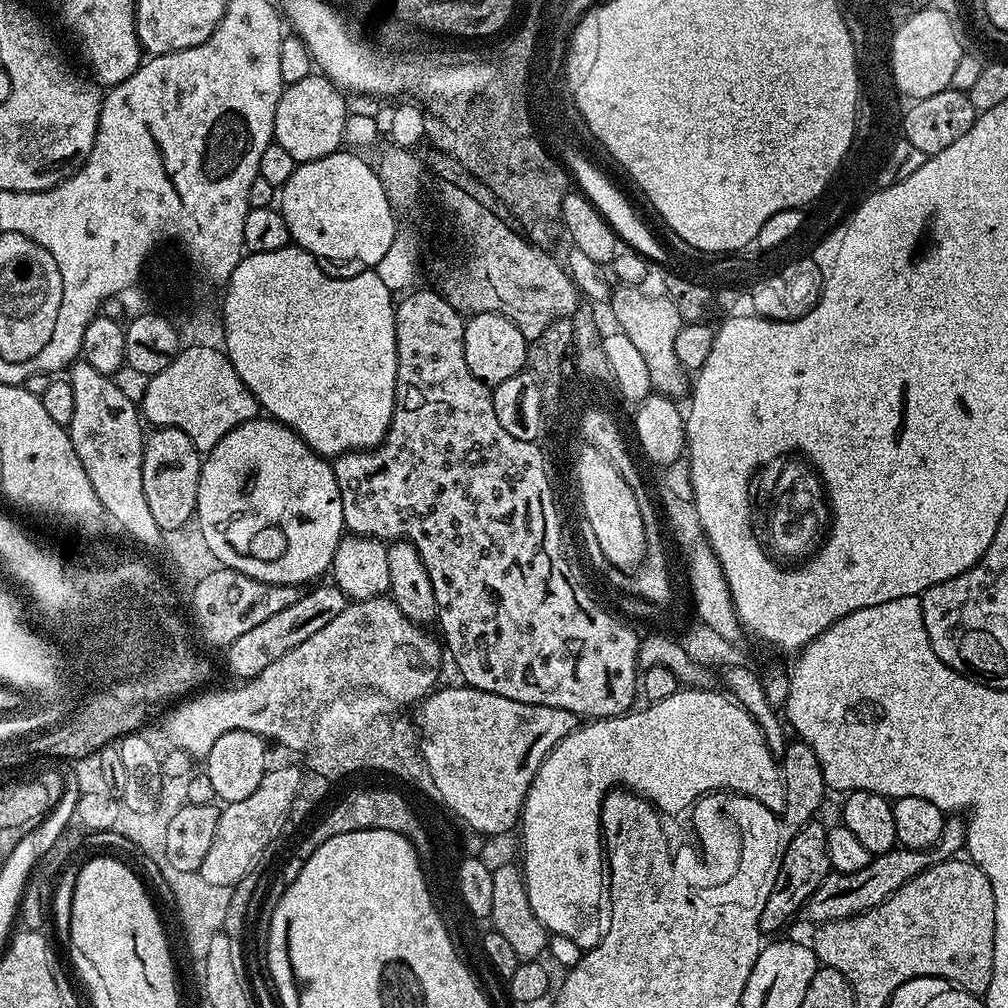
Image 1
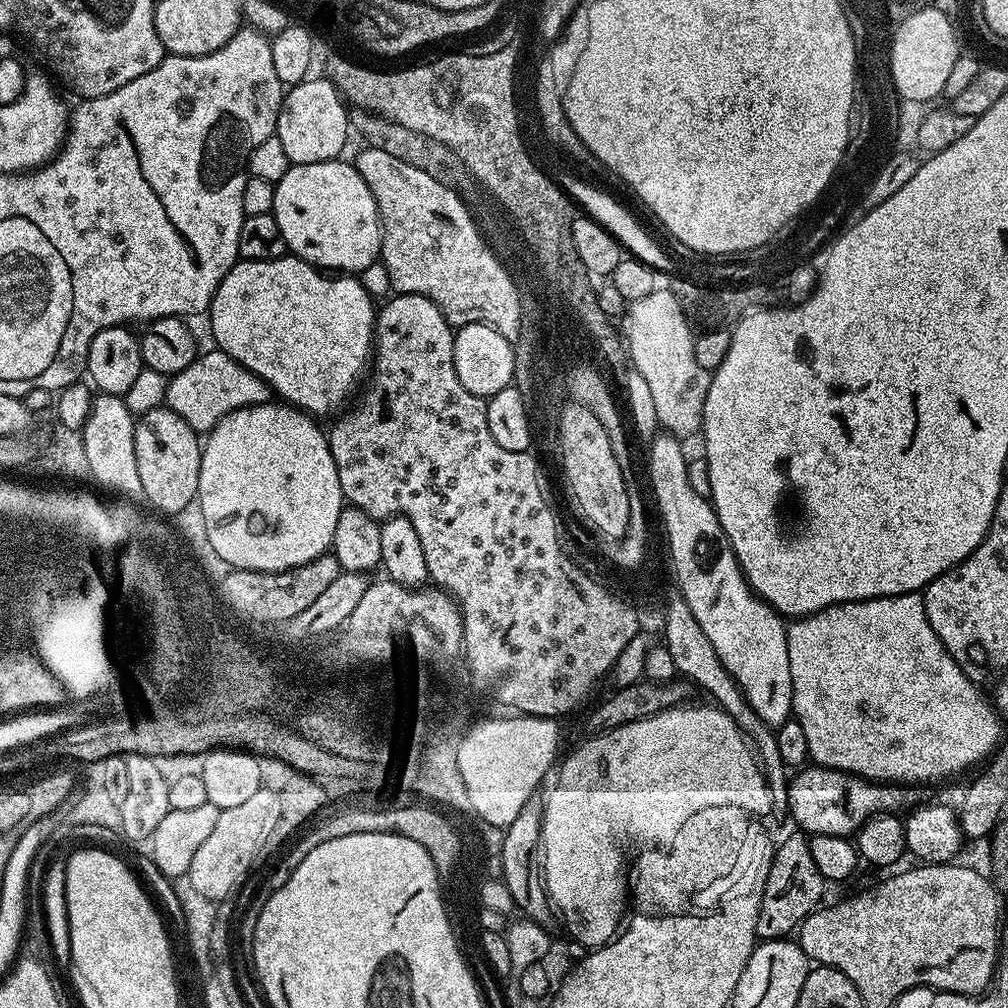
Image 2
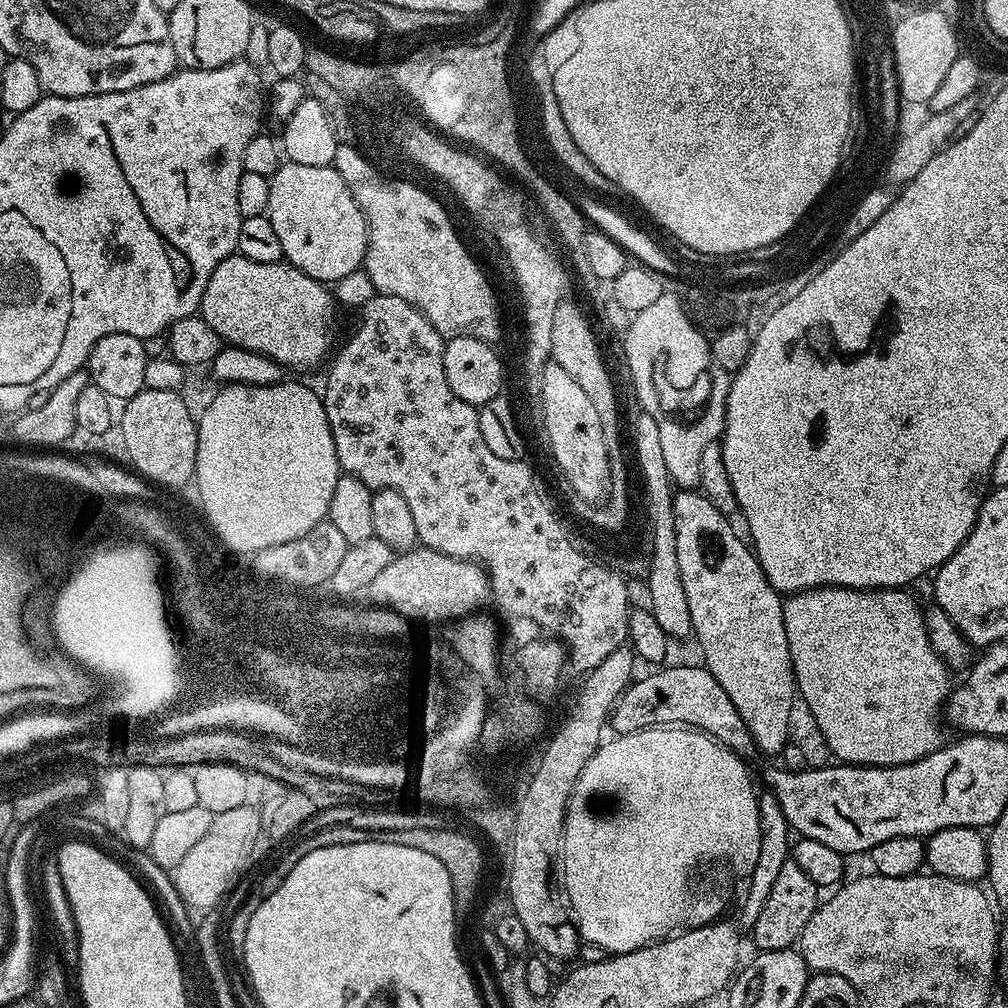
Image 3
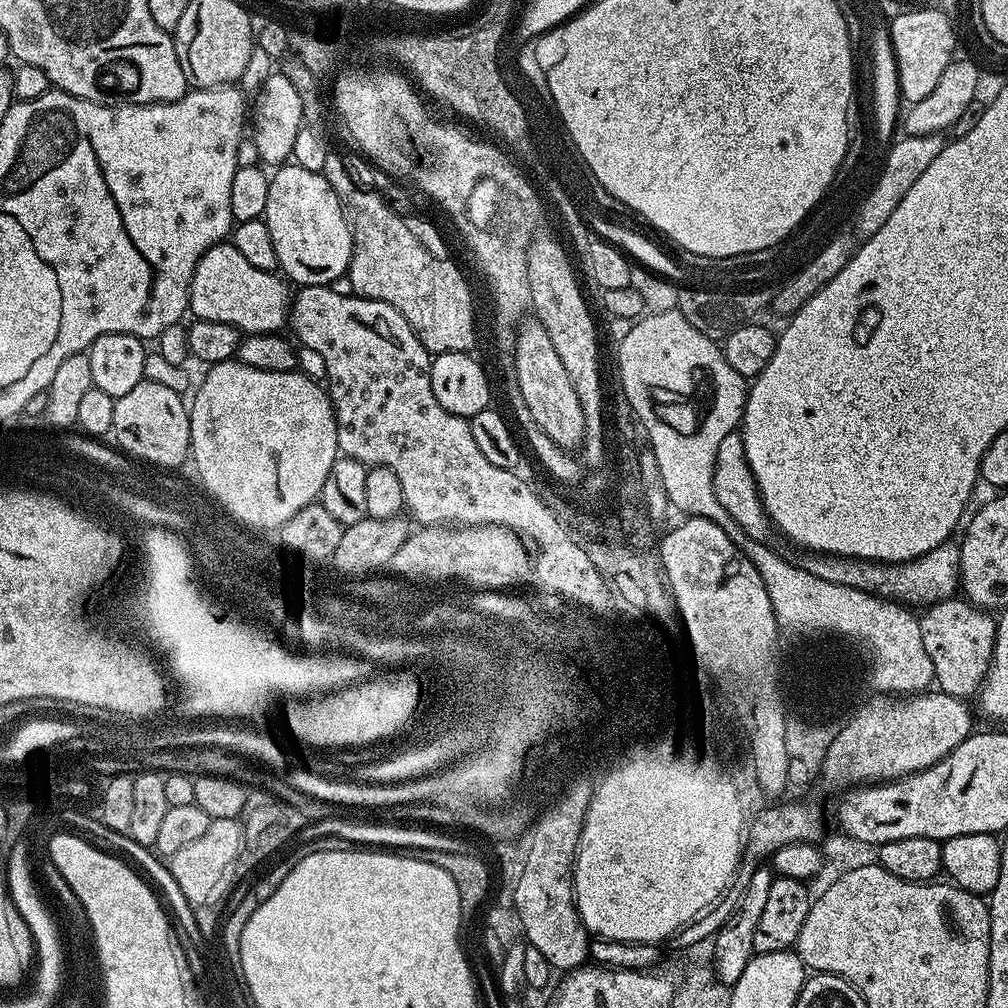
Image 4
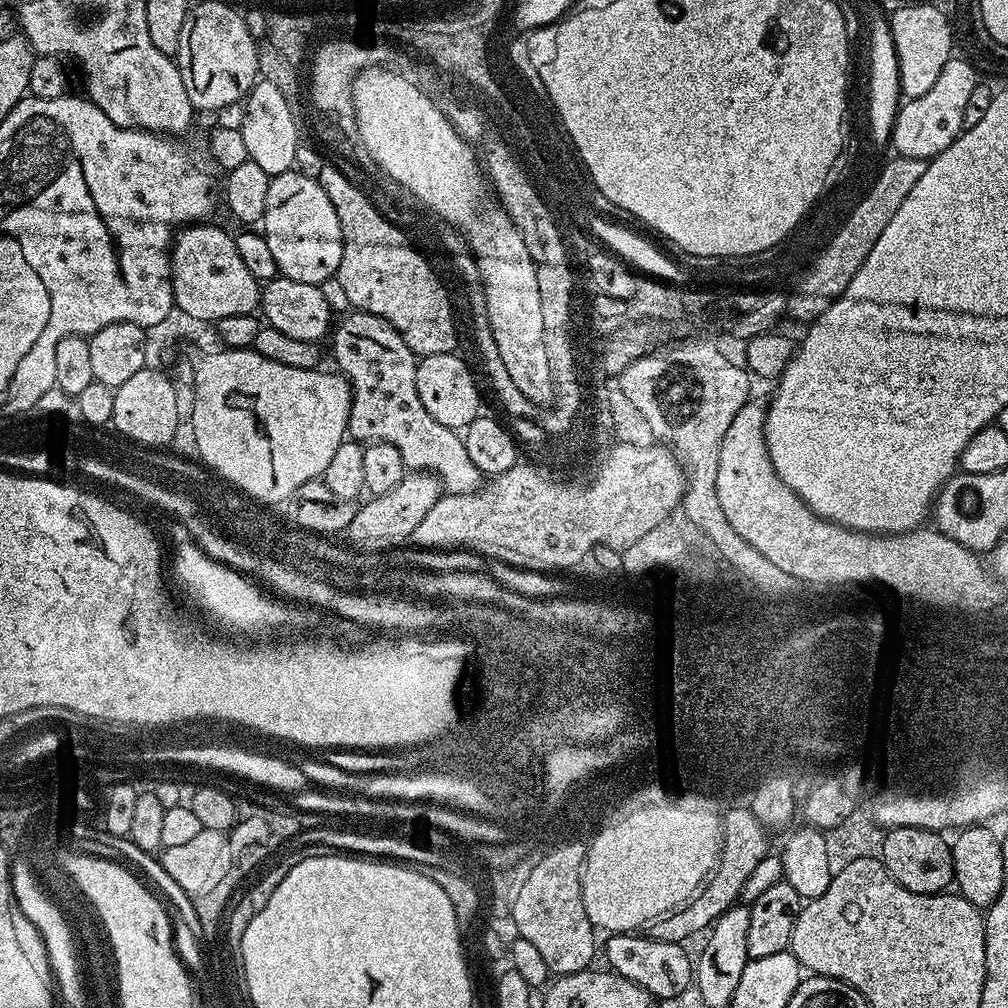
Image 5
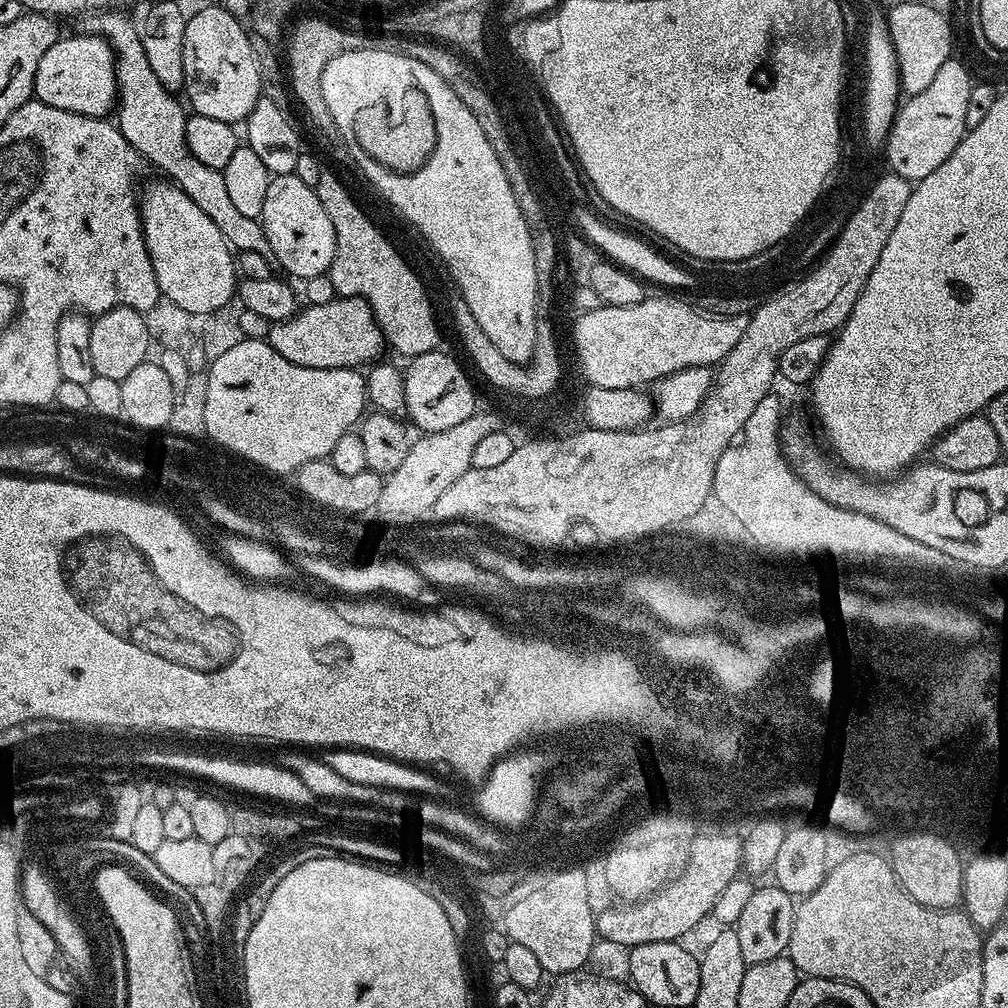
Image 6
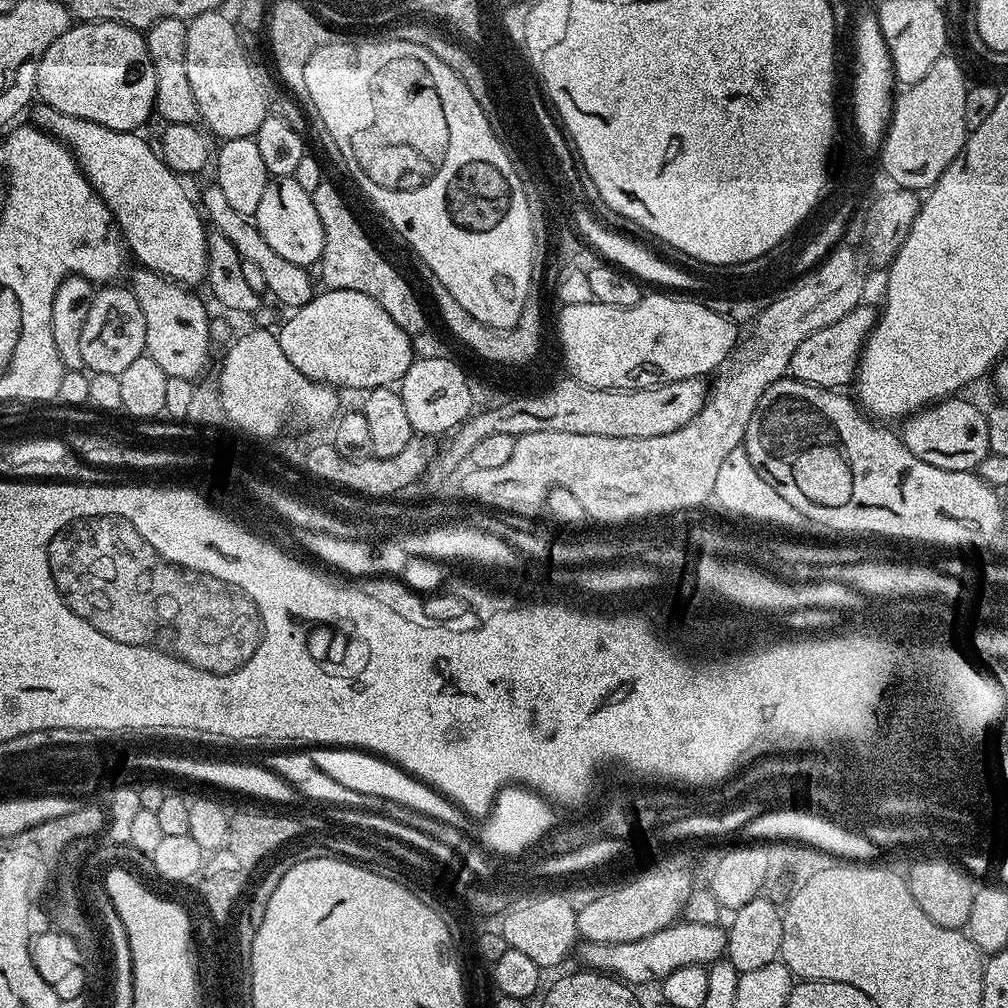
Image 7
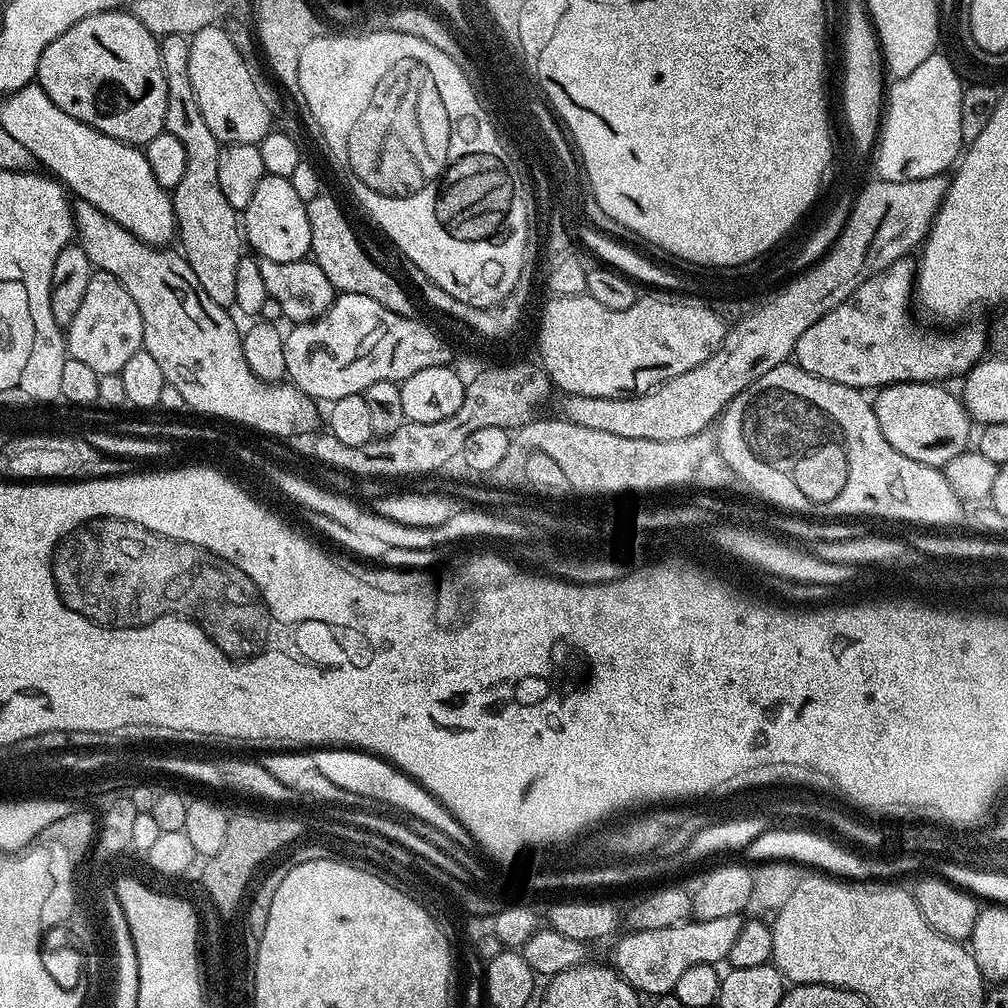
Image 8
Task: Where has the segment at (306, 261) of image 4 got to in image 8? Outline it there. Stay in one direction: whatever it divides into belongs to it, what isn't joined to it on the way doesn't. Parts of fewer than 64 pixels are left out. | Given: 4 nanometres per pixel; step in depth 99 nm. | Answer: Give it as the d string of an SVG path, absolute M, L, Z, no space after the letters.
M264 175L250 202L242 210L242 236L257 257L265 256L270 258L270 262L294 262L311 253L308 206L306 201L298 198L291 179Z

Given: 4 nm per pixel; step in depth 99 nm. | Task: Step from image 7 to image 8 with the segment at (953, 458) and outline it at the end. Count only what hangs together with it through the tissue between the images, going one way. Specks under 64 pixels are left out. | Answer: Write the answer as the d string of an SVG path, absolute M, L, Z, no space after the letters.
M940 382L887 384L872 400L878 426L882 426L882 438L886 438L898 454L938 469L943 469L950 458L965 452L974 436L974 421L965 410L963 399L944 388L947 387Z

